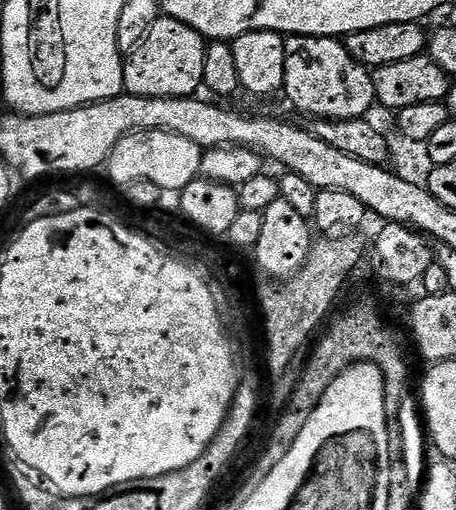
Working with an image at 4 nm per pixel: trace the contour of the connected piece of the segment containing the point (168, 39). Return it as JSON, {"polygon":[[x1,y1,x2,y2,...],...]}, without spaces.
{"polygon":[[163,17,148,29,148,37,125,56,122,86,125,94,136,97,194,97,199,94,204,77,204,53,207,40,192,25]]}

